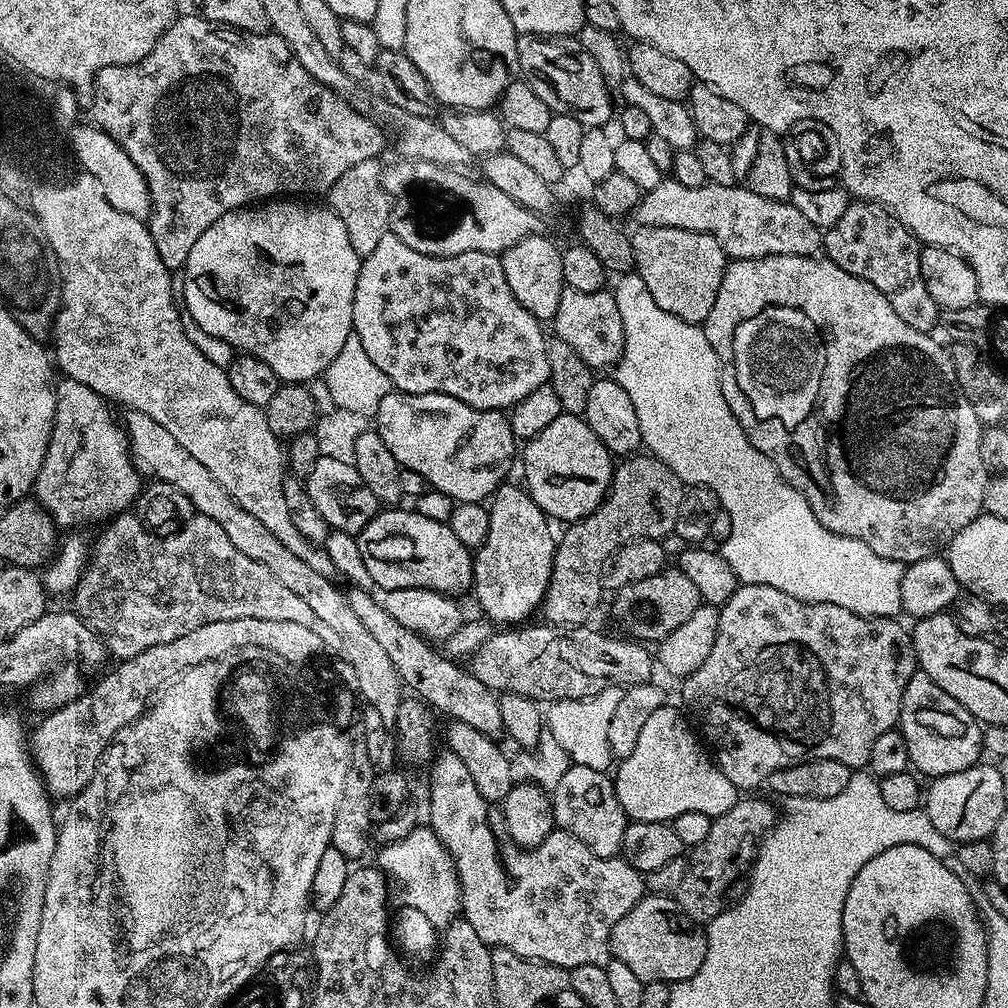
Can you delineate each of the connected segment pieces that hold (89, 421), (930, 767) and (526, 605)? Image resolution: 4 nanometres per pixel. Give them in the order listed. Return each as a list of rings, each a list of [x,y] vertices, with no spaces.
[[[61,381],[55,385],[54,426],[46,458],[38,470],[34,499],[52,515],[57,529],[72,530],[75,524],[104,520],[123,508],[131,509],[140,495],[142,477],[132,464],[128,433],[112,421],[111,407],[104,397],[82,382]]]
[[[919,670],[913,674],[910,682],[906,682],[898,730],[906,738],[906,750],[910,750],[912,759],[911,767],[921,777],[954,774],[981,763],[984,734],[980,721],[974,719],[962,702],[950,698],[942,686],[935,684],[926,673]]]
[[[505,482],[492,493],[490,497],[490,503],[487,505],[488,509],[488,529],[486,530],[486,538],[480,543],[479,548],[475,549],[472,557],[472,588],[474,593],[476,592],[476,600],[480,603],[480,608],[485,617],[493,625],[496,626],[520,626],[525,623],[524,620],[532,611],[539,609],[544,602],[544,595],[548,589],[548,583],[550,582],[550,574],[552,573],[552,567],[554,566],[554,554],[556,553],[556,541],[557,537],[552,536],[553,525],[550,523],[549,517],[544,515],[544,511],[541,510],[536,503],[532,500],[532,495],[528,492],[527,487],[521,486],[519,483],[512,484],[513,482]]]

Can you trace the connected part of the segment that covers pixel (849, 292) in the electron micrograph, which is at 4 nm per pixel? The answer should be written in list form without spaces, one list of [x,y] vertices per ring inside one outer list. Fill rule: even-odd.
[[[782,254],[753,260],[732,260],[724,270],[718,298],[714,298],[714,310],[710,310],[702,327],[720,359],[722,394],[734,418],[738,418],[752,445],[771,458],[778,474],[782,474],[794,490],[808,499],[818,522],[822,522],[826,530],[866,542],[874,554],[882,554],[882,558],[907,566],[927,556],[937,555],[975,516],[984,512],[984,495],[990,473],[982,462],[982,425],[974,414],[974,406],[970,406],[966,394],[962,394],[962,386],[958,386],[958,374],[949,349],[931,340],[933,337],[929,333],[906,326],[906,322],[894,314],[894,306],[890,306],[890,302],[886,302],[870,282],[854,278],[854,274],[846,274],[846,270],[832,260],[815,255]]]

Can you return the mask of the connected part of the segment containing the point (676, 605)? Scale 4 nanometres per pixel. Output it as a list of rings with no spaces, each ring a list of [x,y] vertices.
[[[666,566],[658,574],[650,578],[642,578],[642,582],[628,584],[625,588],[615,589],[612,600],[612,616],[625,628],[627,635],[637,642],[659,642],[666,639],[694,610],[701,604],[698,589],[694,582],[682,574],[678,566]]]

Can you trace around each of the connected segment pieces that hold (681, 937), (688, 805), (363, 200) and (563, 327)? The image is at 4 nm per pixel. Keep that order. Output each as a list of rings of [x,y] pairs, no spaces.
[[[645,894],[634,910],[620,919],[608,939],[611,959],[623,962],[645,984],[662,982],[669,986],[698,974],[706,959],[707,945],[705,929],[691,920],[672,896],[651,894]]]
[[[665,706],[654,710],[646,726],[642,726],[642,734],[638,734],[638,746],[634,746],[634,750],[615,765],[618,802],[622,802],[622,810],[629,821],[671,822],[675,816],[687,814],[689,810],[715,818],[726,814],[726,810],[736,804],[738,789],[734,782],[722,774],[715,759],[690,727],[685,713],[677,708]]]
[[[376,160],[358,162],[358,166],[350,166],[332,189],[326,194],[327,207],[331,208],[338,218],[342,218],[342,226],[346,226],[346,234],[350,237],[350,246],[359,256],[366,257],[378,241],[388,231],[388,219],[392,209],[392,201],[386,194],[382,179],[382,168]]]
[[[564,286],[558,300],[554,326],[556,326],[555,339],[566,342],[566,346],[571,346],[574,354],[578,354],[578,358],[582,358],[582,362],[586,362],[586,366],[590,366],[593,370],[611,369],[619,362],[624,349],[624,331],[622,330],[622,314],[618,314],[618,302],[611,291],[587,292]]]

